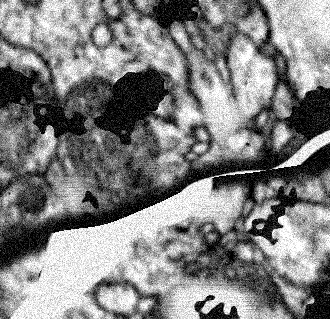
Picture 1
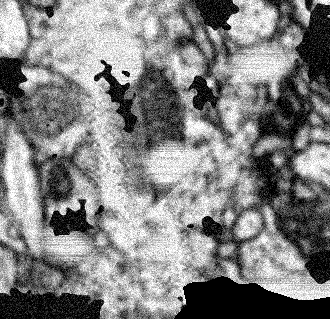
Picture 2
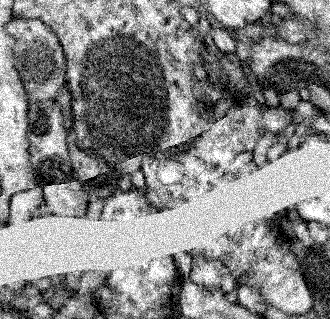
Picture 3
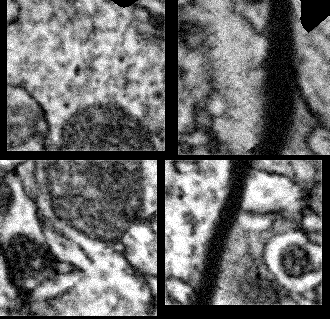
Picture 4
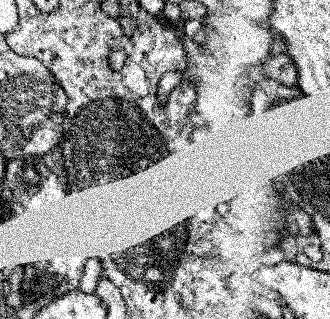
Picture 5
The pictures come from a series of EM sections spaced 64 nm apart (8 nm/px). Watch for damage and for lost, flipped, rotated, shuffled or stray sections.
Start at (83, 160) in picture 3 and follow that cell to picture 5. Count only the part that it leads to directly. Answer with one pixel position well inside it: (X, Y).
(108, 292)

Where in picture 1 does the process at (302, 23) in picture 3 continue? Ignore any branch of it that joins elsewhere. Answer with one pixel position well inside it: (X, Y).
(286, 106)

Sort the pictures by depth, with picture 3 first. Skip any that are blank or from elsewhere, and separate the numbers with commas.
3, 4, 2, 5, 1

